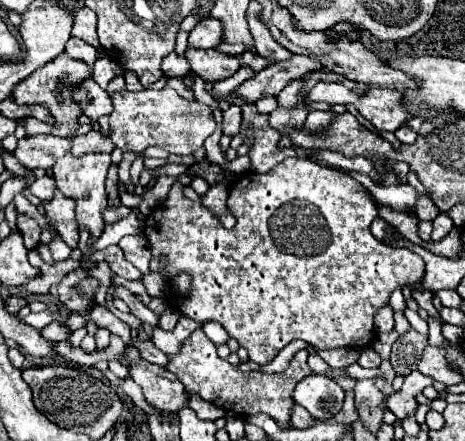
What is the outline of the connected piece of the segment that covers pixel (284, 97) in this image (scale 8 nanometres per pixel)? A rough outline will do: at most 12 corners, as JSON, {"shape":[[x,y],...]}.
{"shape":[[301,80],[277,96],[279,106],[293,108],[299,102],[297,90]]}

